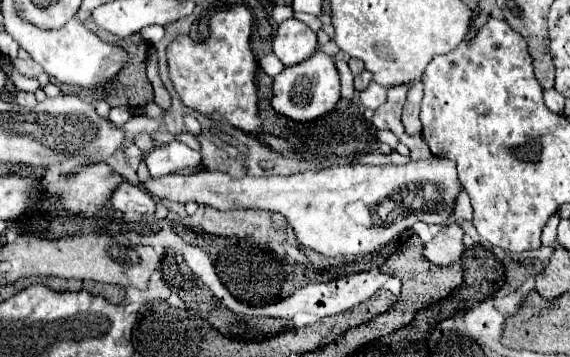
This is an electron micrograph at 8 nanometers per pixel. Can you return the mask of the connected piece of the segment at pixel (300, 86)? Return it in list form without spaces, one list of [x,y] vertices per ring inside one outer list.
[[[316,52],[316,56],[304,60],[304,64],[296,64],[292,68],[284,68],[274,78],[274,98],[272,108],[286,118],[296,122],[310,122],[320,118],[322,114],[334,110],[340,100],[340,80],[332,58],[324,52]]]

